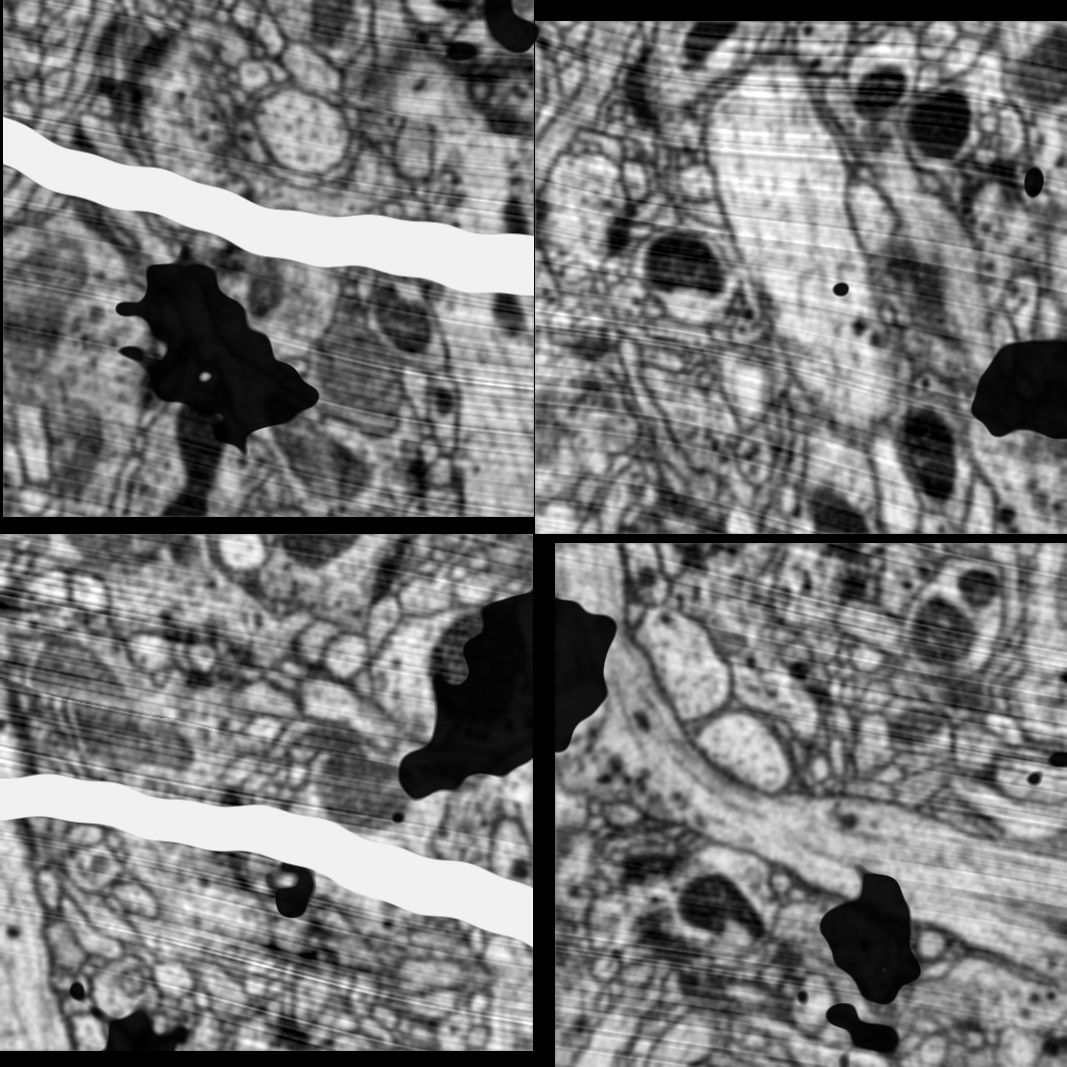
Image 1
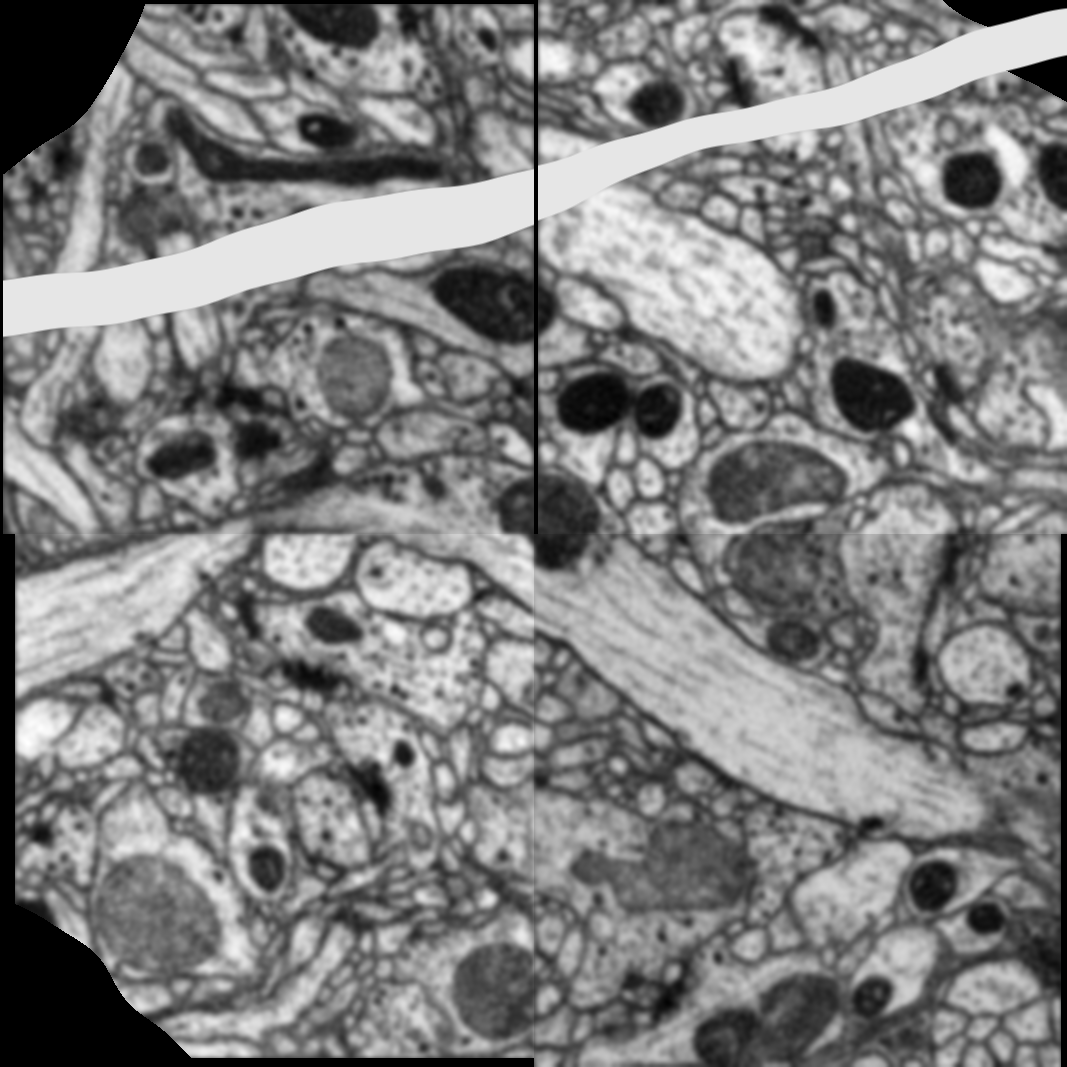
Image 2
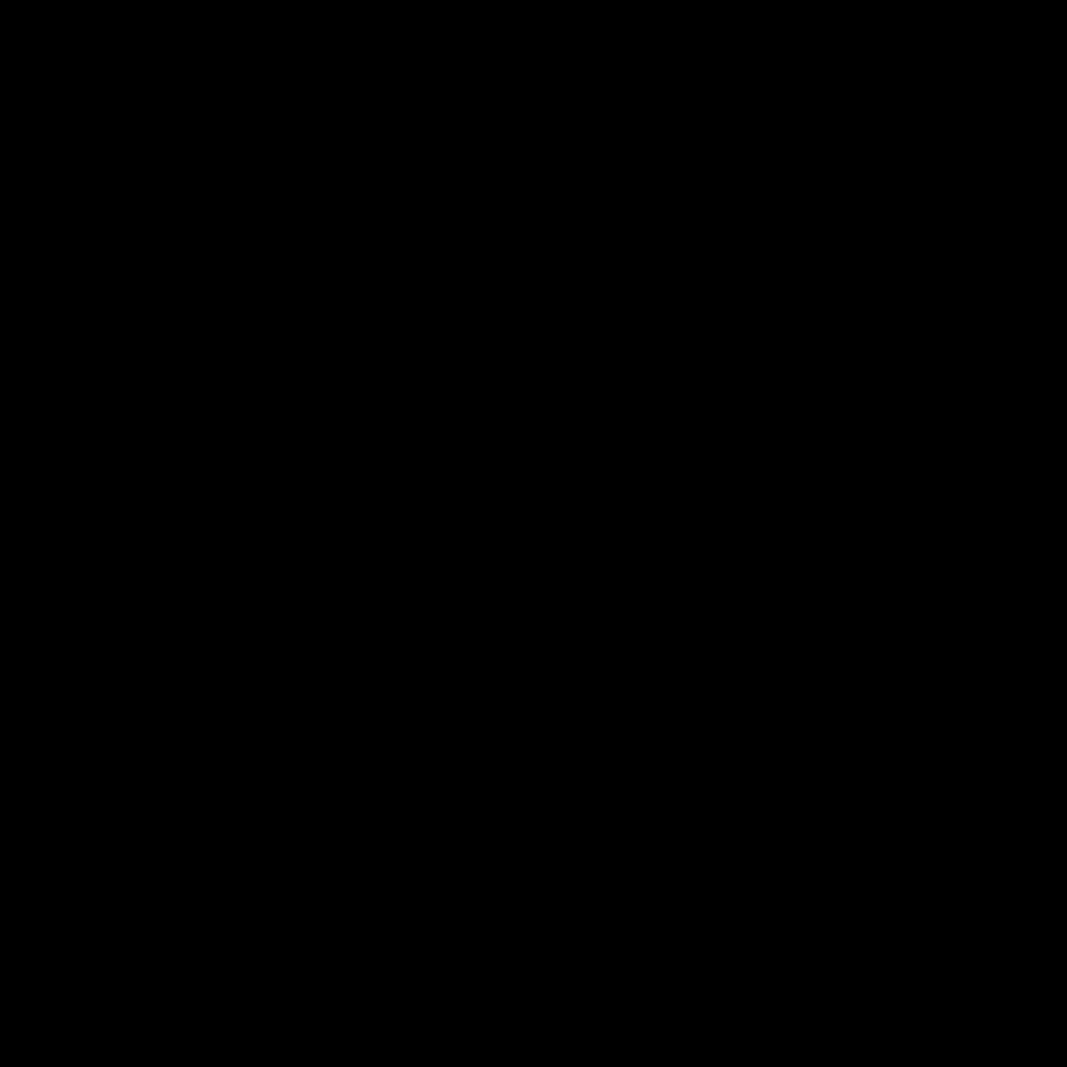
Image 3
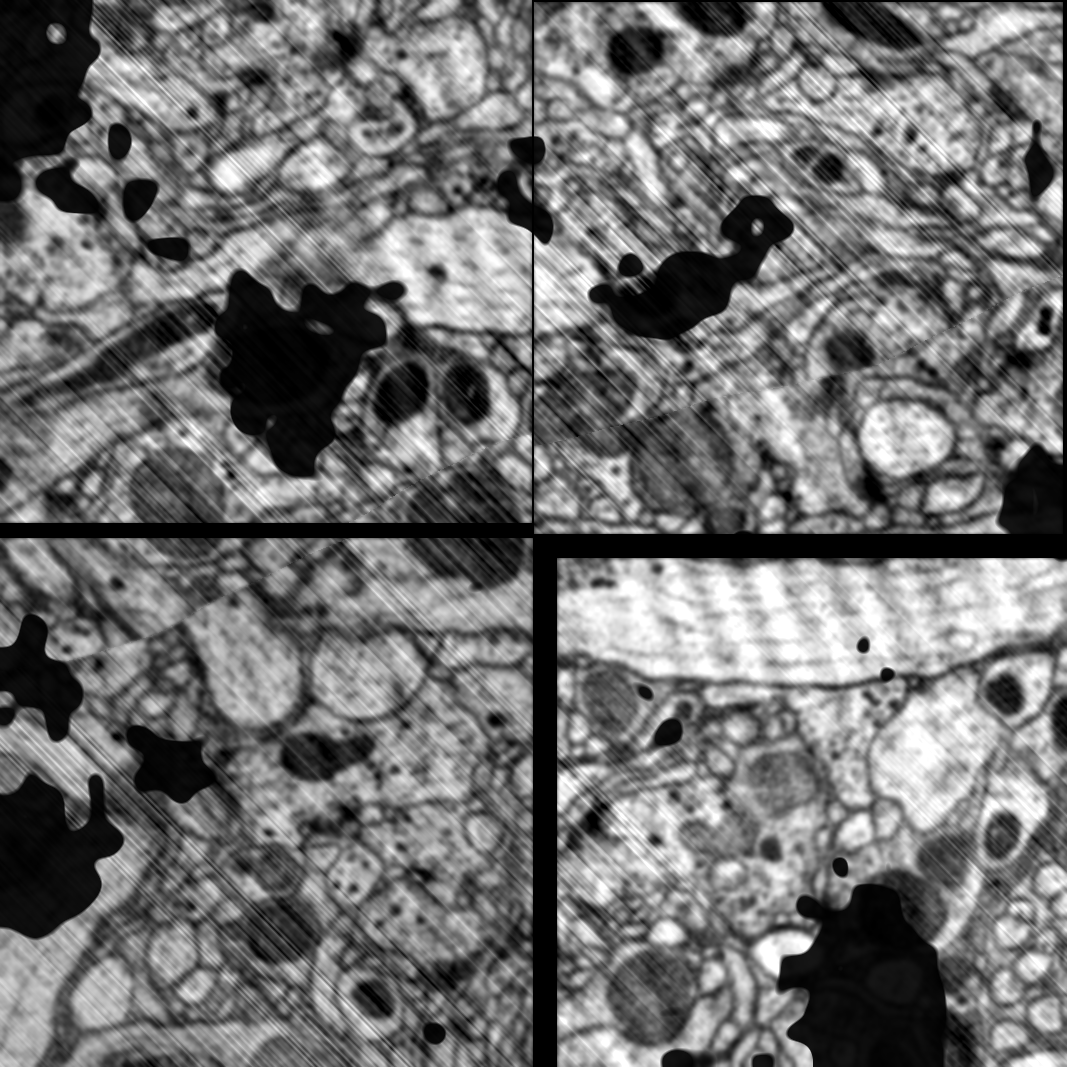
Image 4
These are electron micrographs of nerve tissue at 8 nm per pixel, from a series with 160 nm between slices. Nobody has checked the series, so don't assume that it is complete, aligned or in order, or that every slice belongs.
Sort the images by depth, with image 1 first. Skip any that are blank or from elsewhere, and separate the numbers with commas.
1, 2, 4

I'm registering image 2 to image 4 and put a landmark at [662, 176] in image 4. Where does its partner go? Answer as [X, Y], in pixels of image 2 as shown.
[939, 297]

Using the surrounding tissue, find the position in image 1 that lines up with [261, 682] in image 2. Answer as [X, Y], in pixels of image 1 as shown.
[862, 705]

